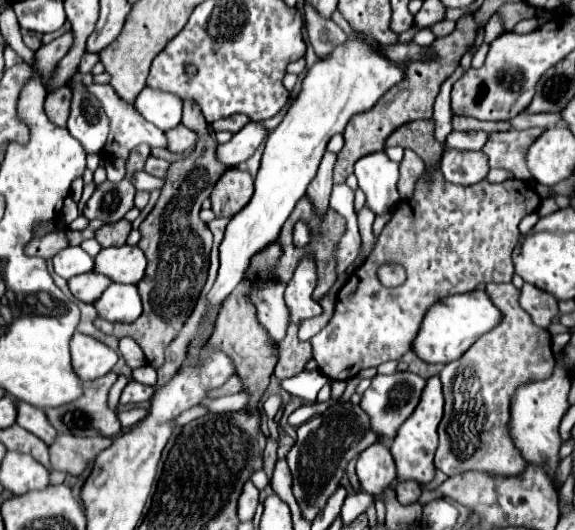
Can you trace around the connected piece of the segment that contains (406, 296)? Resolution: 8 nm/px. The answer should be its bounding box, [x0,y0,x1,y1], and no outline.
[310,167,540,381]

